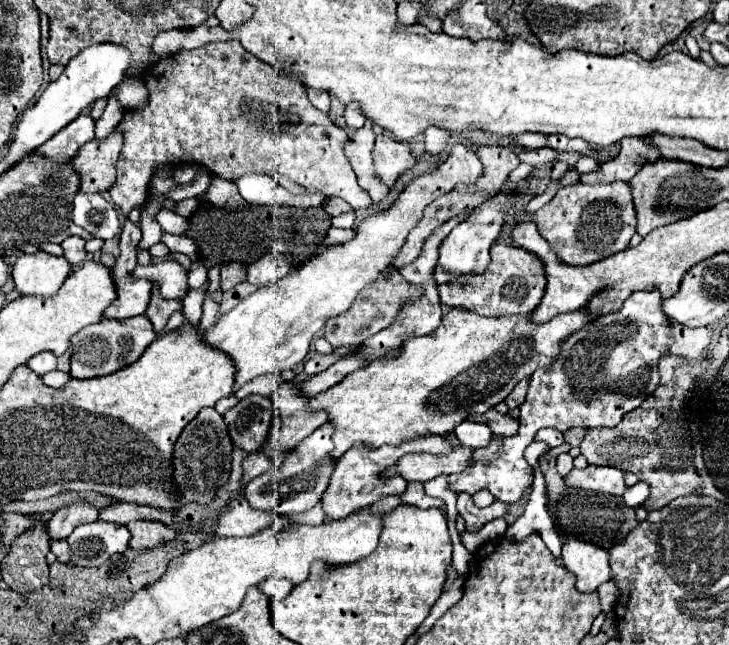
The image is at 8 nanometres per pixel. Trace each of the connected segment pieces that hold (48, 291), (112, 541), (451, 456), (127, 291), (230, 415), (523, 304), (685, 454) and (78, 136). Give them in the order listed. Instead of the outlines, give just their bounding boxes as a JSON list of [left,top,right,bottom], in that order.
[[12,252,72,296],[68,522,130,566],[384,446,472,482],[108,242,152,320],[224,396,274,452],[440,244,546,316],[564,356,704,512],[38,114,96,160]]

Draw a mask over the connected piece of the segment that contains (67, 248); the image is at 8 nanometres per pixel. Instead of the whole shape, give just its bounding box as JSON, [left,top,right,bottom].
[60,236,86,268]

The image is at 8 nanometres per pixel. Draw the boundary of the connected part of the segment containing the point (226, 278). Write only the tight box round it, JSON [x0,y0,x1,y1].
[220,262,247,292]

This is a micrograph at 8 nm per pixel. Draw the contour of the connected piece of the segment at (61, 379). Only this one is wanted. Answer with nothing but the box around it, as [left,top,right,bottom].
[42,370,68,388]

